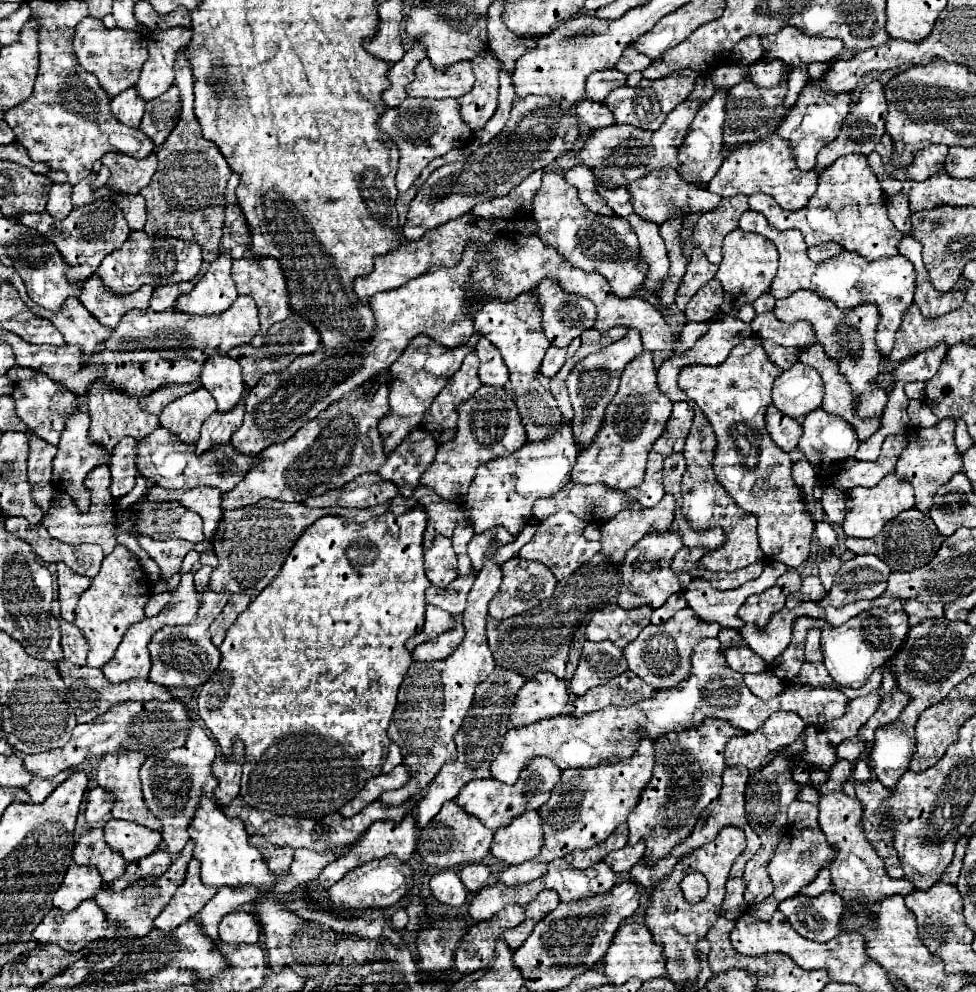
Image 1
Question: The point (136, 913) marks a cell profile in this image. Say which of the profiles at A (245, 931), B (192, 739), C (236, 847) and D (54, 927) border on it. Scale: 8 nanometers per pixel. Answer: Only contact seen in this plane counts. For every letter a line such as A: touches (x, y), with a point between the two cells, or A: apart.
A: apart
B: touches (182, 848)
C: touches (193, 847)
D: touches (105, 915)

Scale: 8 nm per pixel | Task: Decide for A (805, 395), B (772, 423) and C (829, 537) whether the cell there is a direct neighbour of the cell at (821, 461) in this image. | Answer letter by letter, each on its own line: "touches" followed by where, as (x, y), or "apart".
A: touches (810, 412)
B: touches (801, 433)
C: apart

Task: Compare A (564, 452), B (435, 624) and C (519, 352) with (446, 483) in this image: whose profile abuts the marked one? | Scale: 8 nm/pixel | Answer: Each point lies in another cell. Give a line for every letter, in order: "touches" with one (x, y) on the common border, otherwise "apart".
A: touches (487, 462)
B: apart
C: touches (517, 413)

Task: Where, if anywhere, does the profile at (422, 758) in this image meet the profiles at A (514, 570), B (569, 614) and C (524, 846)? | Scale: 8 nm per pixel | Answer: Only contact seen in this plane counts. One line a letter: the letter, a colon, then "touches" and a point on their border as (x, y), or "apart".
A: touches (495, 593)
B: touches (489, 645)
C: apart

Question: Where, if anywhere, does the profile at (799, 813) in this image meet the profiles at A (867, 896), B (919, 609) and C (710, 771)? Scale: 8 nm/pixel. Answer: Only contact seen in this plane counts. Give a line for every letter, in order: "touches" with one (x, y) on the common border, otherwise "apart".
A: touches (818, 817)
B: apart
C: apart

